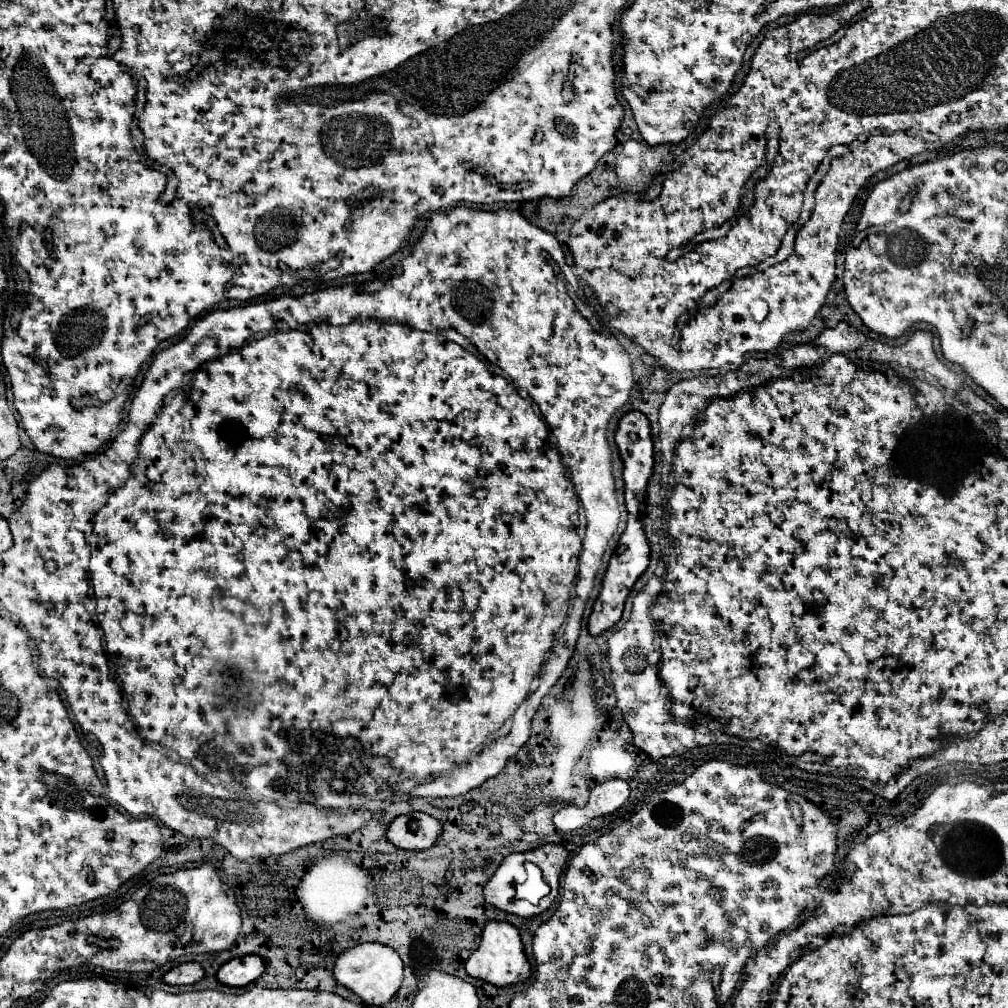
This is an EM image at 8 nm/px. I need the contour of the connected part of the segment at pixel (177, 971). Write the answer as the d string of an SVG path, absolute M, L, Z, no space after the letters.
M185 962L175 968L171 968L165 976L163 982L171 986L183 986L183 984L195 984L205 976L205 970L201 968L199 962Z

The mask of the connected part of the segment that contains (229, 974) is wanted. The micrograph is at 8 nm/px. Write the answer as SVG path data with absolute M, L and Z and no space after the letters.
M247 954L225 962L217 972L217 980L227 986L247 986L255 982L263 974L263 970L265 970L263 960L257 958L255 954Z

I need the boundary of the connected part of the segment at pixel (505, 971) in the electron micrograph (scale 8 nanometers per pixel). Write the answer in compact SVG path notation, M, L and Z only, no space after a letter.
M497 920L485 922L479 948L469 956L469 960L465 962L465 968L469 976L491 982L495 986L509 986L509 984L525 982L531 974L531 966L525 958L519 930L509 922L497 922Z

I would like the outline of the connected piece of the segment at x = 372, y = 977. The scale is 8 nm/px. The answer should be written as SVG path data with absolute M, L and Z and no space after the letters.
M363 942L339 954L339 958L335 960L333 974L341 986L355 992L365 1004L381 1006L387 1004L399 990L403 980L403 962L393 948L379 942Z

